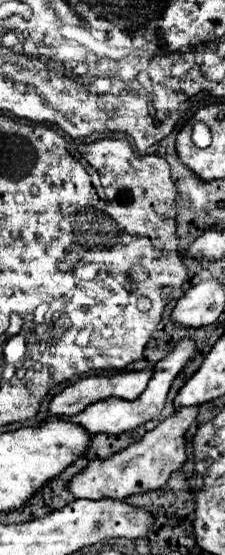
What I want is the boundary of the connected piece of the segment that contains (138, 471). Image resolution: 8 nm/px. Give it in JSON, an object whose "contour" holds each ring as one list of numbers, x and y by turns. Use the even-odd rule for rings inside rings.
{"contour":[[184,407,178,413,174,413,172,417,158,423,154,429,146,431,146,435,138,443,132,443,130,447,126,447,126,449,122,449,122,451,118,451,118,453,114,453,106,459,92,459,78,475,74,475,68,481,68,491,74,495,74,499,94,499,94,501,98,501,98,499,126,499,134,493,144,493,144,491,150,491,150,489,164,487,170,473,180,469,182,463,186,461,184,435,186,435,188,427,192,425,192,421,196,419,196,413,198,413,198,407]]}

